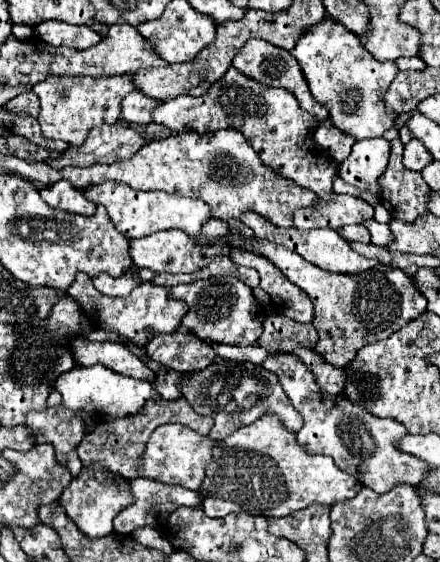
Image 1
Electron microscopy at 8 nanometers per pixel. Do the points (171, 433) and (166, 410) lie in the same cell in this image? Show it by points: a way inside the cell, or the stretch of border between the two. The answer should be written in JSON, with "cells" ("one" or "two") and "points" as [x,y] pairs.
{"cells":"two","points":[[141,477],[138,470],[139,459],[143,456],[146,444],[156,428],[166,424],[183,424],[194,430],[194,432],[209,437]]}

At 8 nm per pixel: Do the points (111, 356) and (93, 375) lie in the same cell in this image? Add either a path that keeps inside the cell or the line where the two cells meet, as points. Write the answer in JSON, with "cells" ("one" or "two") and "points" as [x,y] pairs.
{"cells":"two","points":[[77,365],[93,366],[94,364],[102,364],[102,366],[111,368],[114,372],[152,383]]}

